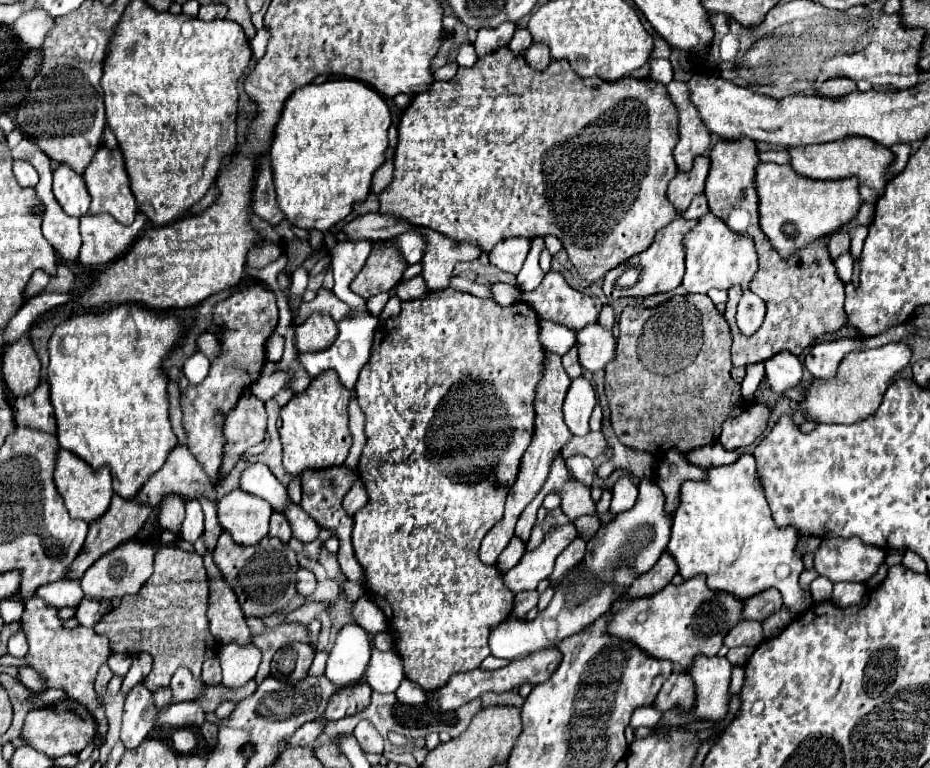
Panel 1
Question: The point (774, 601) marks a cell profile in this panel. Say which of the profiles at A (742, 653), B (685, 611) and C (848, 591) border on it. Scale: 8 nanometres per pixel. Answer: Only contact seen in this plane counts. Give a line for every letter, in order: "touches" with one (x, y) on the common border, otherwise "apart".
A: apart
B: touches (743, 608)
C: apart

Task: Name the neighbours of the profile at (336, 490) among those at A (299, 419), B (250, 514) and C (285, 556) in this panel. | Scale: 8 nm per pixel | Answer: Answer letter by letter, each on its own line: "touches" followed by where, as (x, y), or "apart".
A: touches (320, 468)
B: apart
C: apart

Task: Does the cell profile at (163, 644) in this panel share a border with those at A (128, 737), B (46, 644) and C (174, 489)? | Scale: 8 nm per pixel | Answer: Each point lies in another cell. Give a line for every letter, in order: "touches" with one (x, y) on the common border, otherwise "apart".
A: touches (147, 686)
B: touches (106, 638)
C: apart

